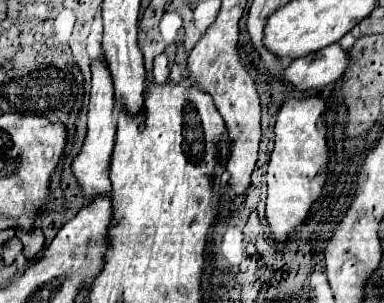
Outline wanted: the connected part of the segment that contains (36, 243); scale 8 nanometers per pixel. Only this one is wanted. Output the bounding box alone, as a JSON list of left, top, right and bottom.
[17,229,43,259]

